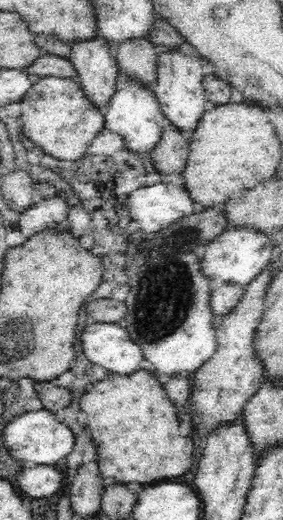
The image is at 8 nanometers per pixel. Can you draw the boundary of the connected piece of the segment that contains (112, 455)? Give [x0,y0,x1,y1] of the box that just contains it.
[80,370,194,484]

